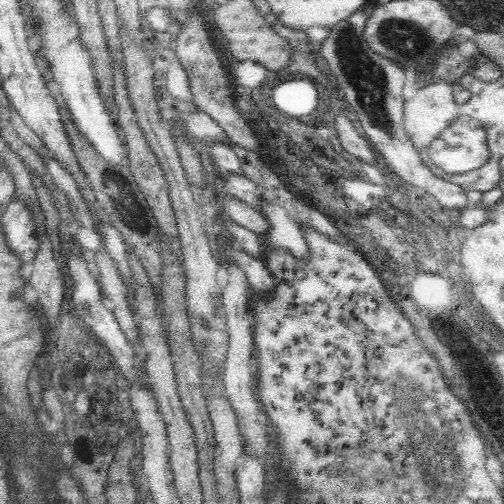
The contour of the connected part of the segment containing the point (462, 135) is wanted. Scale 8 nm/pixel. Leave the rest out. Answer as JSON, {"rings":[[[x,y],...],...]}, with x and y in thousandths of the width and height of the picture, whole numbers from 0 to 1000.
{"rings":[[[911,230],[875,258],[847,304],[855,323],[891,347],[950,333],[970,313],[962,260],[927,230]]]}

